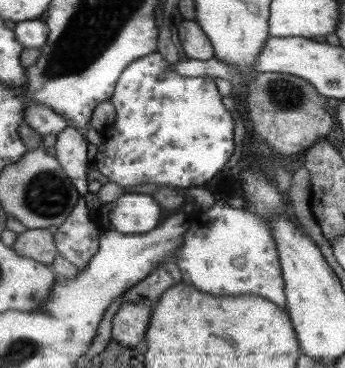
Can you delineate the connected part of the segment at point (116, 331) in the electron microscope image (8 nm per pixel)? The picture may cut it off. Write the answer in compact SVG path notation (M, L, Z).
M124 303L114 315L110 339L120 343L122 347L136 347L146 337L148 321L150 321L150 305L140 303Z

